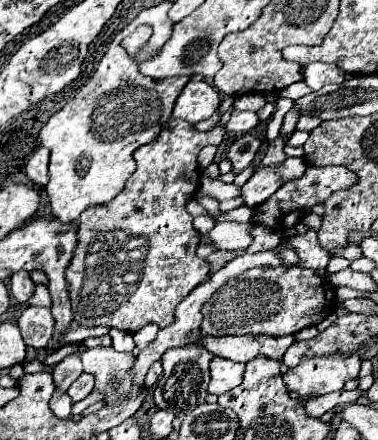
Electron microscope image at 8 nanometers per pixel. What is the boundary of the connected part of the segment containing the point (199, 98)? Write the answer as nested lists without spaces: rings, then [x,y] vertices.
[[[191,80],[179,94],[173,118],[183,118],[191,124],[207,120],[219,108],[219,92],[207,80]]]

